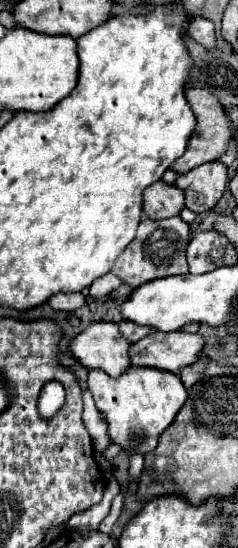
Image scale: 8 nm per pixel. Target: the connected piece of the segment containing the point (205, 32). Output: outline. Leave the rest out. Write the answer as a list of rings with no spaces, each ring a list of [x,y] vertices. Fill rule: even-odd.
[[[194,16],[188,24],[188,36],[192,36],[198,44],[204,48],[216,48],[216,38],[214,38],[214,24],[202,16]]]

